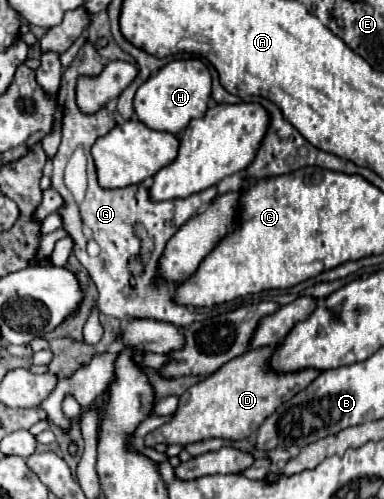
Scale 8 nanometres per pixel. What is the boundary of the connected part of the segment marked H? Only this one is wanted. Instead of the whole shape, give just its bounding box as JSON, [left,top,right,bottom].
[134,58,212,134]

